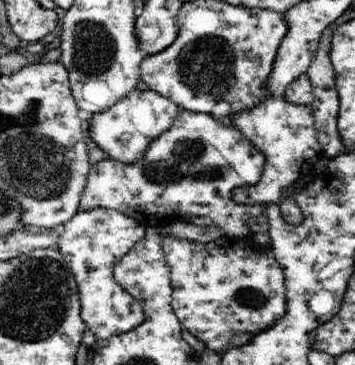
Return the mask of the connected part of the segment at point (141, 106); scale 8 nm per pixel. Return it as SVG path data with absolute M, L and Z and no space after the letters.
M134 89L121 98L107 111L91 113L90 138L97 147L102 148L106 158L132 165L148 151L150 142L170 129L182 108L173 100L153 90Z

